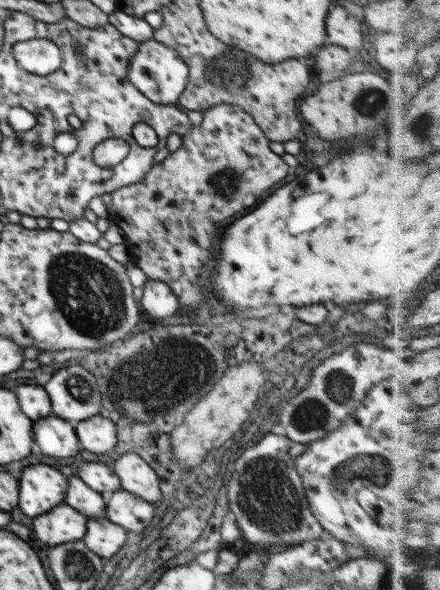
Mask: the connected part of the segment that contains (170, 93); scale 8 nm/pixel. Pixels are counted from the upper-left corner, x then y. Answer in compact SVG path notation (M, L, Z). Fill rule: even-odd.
M153 38L138 42L136 54L131 56L128 76L130 82L154 104L177 105L188 82L189 68L182 57L166 44Z

